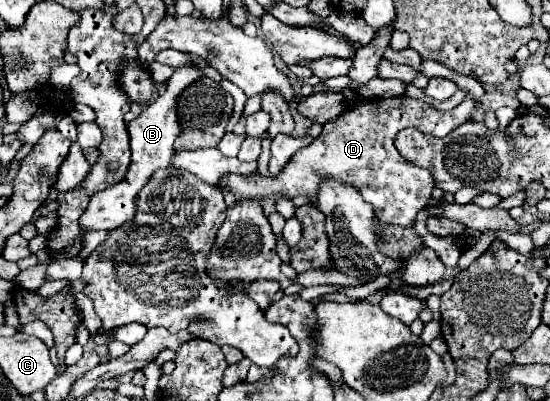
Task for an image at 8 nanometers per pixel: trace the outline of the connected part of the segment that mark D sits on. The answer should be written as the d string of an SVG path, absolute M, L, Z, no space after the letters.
M407 95L361 101L351 105L335 121L327 123L323 127L323 133L311 145L303 147L277 177L229 175L223 179L223 191L233 191L237 199L261 199L277 193L291 199L303 195L309 197L311 203L315 203L319 183L325 177L333 177L341 183L353 183L355 187L359 187L363 199L373 205L375 215L383 223L411 227L417 213L431 199L435 181L427 169L415 167L399 155L399 151L393 145L397 133L405 127L415 127L427 135L445 137L461 123L467 123L475 111L477 107L471 99L465 99L459 107L451 111L437 111L427 103L411 99Z

